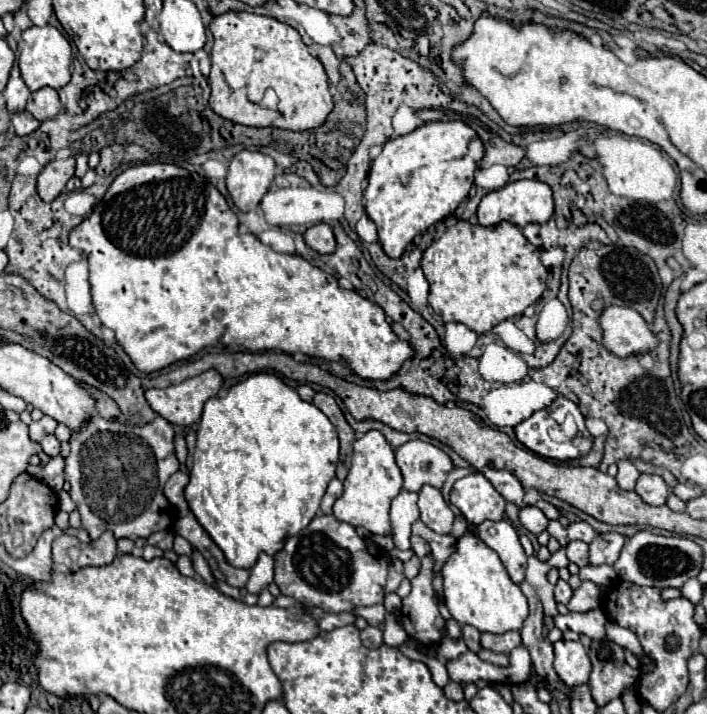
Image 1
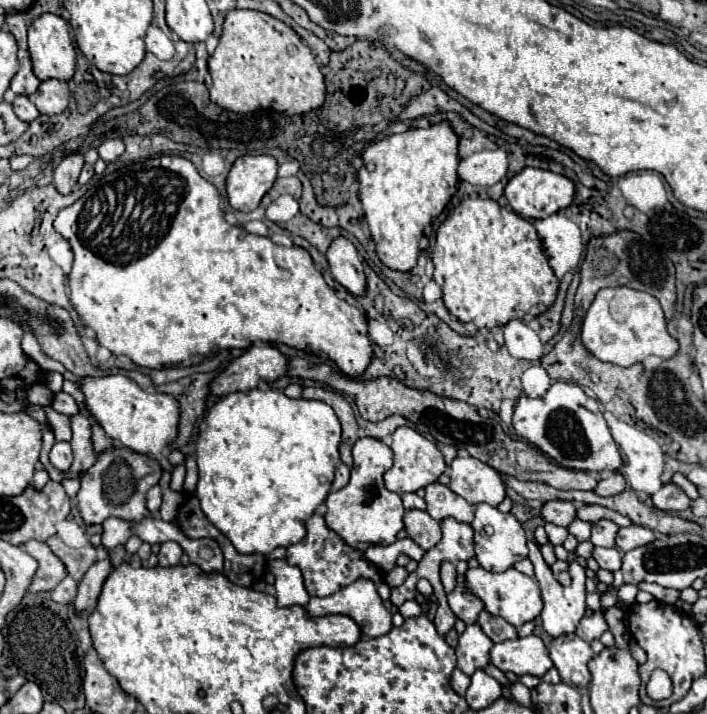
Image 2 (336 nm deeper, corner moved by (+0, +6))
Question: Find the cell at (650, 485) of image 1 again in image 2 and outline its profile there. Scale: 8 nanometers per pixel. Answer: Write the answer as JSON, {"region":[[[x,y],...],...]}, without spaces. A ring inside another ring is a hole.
{"region":[[[664,484],[654,496],[652,502],[662,512],[680,512],[690,508],[690,498],[676,486],[676,484]]]}

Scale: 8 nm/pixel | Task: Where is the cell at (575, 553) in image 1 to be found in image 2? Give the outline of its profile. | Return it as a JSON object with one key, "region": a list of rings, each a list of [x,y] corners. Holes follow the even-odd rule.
{"region":[[[594,548],[594,560],[600,564],[600,568],[616,572],[622,566],[622,556],[616,548]]]}

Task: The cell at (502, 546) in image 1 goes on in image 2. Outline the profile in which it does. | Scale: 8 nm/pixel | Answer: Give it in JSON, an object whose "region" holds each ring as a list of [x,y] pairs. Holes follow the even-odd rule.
{"region":[[[478,504],[476,506],[476,516],[472,522],[474,528],[474,552],[476,552],[476,560],[484,570],[490,572],[504,572],[510,566],[514,566],[518,560],[528,556],[528,548],[526,548],[526,534],[520,526],[520,522],[508,512],[500,512],[498,508],[490,506],[490,504]]]}

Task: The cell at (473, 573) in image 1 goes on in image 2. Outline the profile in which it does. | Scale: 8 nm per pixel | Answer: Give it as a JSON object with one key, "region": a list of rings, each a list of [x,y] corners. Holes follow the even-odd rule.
{"region":[[[470,568],[466,580],[468,580],[468,588],[472,588],[472,592],[476,592],[476,596],[480,596],[480,600],[484,602],[484,608],[490,614],[508,620],[516,628],[520,628],[526,622],[536,620],[544,608],[538,582],[534,578],[518,572],[516,568],[508,568],[504,572],[488,572],[484,568]]]}

